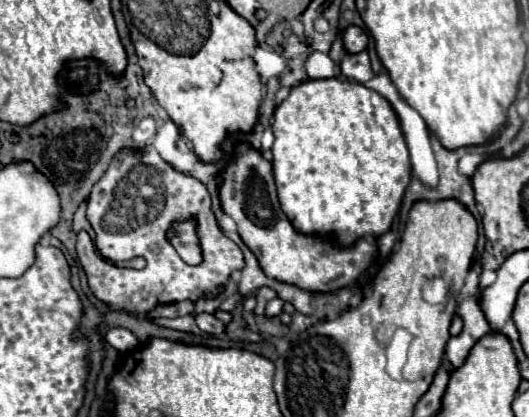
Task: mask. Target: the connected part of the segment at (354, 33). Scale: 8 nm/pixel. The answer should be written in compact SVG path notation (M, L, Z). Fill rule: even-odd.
M351 25L345 29L345 35L343 35L343 43L345 43L345 49L351 51L351 53L359 53L367 47L367 33L357 27L357 25Z

